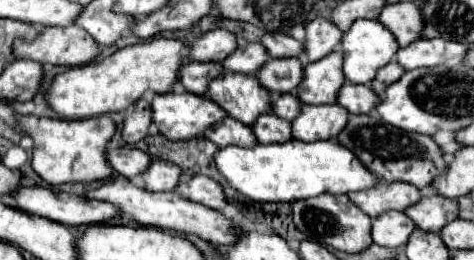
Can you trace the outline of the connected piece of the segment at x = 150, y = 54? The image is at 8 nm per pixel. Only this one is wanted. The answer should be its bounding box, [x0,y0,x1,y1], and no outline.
[45,39,183,119]

